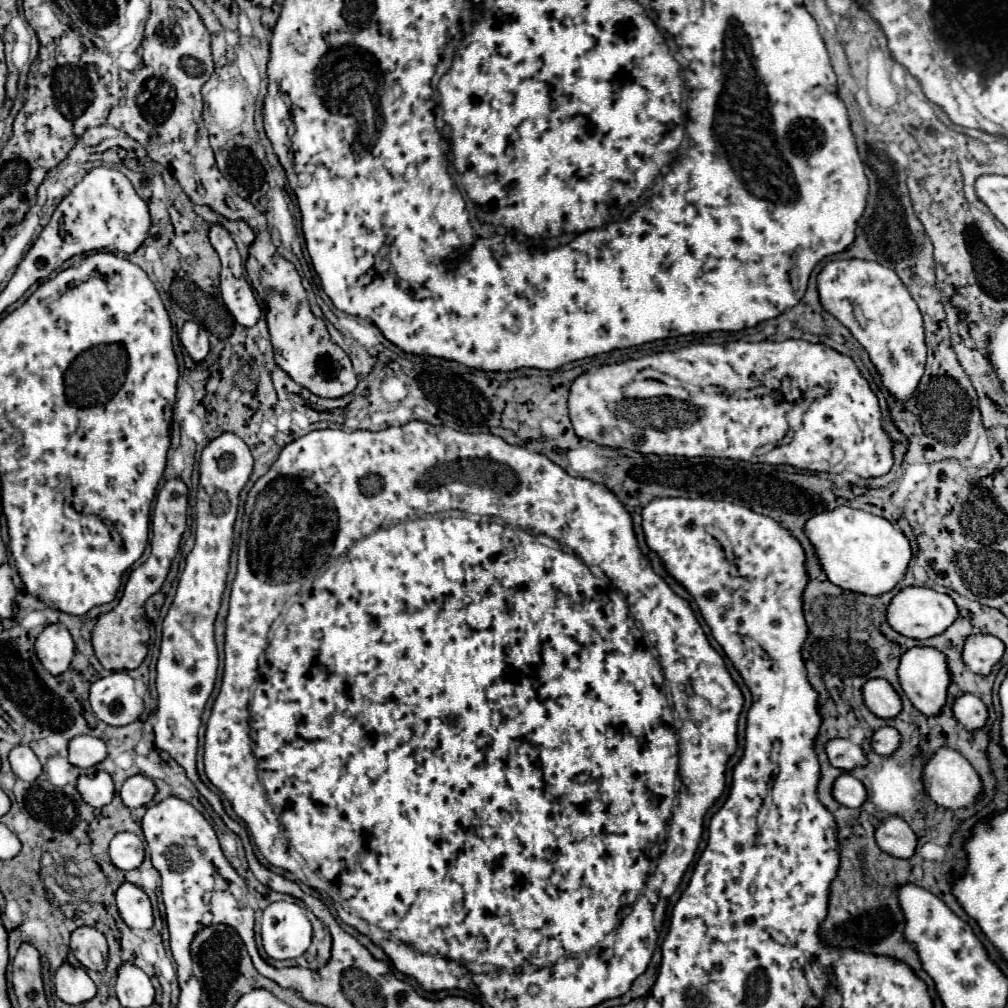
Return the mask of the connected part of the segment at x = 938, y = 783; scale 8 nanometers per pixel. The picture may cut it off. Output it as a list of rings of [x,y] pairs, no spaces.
[[[938,748],[934,756],[928,760],[928,764],[924,766],[920,778],[924,782],[928,796],[944,808],[966,808],[976,800],[976,796],[982,790],[976,770],[970,766],[970,762],[960,752],[952,748]]]

